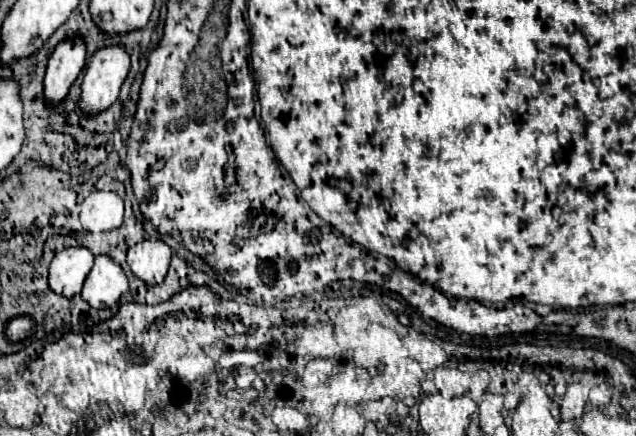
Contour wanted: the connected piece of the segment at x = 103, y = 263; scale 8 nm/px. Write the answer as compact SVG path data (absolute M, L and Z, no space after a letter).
M97 256L95 266L91 268L81 296L93 308L107 308L119 302L121 294L129 290L127 276L123 268L111 256Z

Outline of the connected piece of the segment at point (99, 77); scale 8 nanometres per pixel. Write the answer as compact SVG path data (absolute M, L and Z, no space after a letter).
M121 44L99 48L87 64L81 84L81 110L97 114L107 110L119 96L119 90L131 70L131 60Z

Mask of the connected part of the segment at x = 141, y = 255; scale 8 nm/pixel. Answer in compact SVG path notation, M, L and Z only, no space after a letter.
M143 240L127 250L127 264L133 274L149 286L163 282L171 258L173 250L163 240Z

